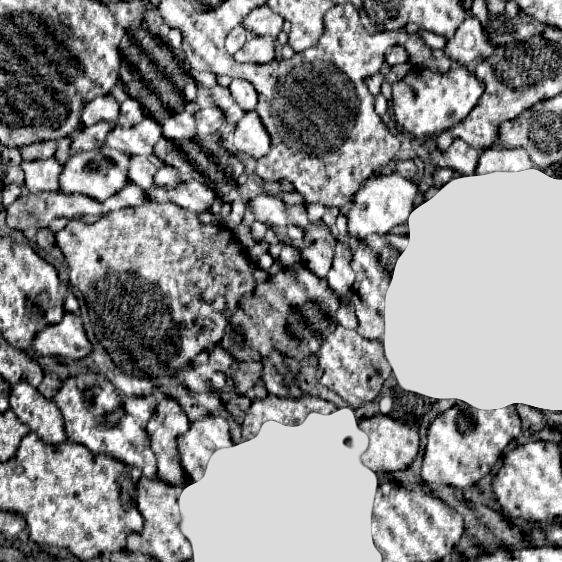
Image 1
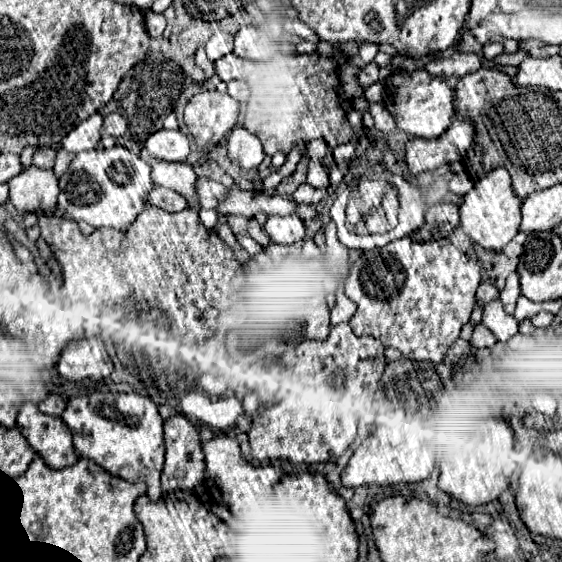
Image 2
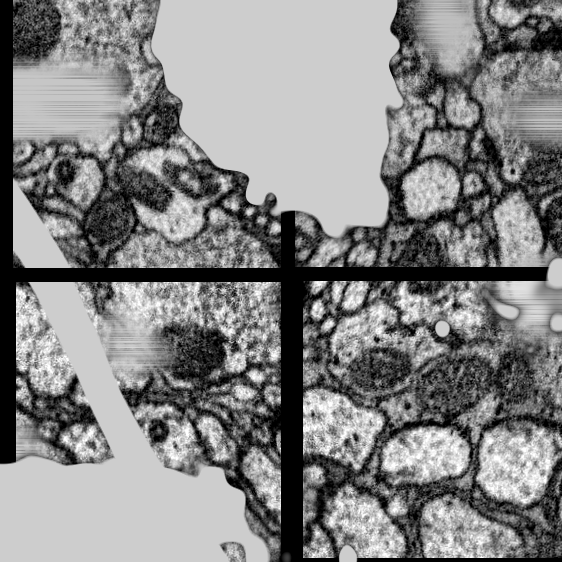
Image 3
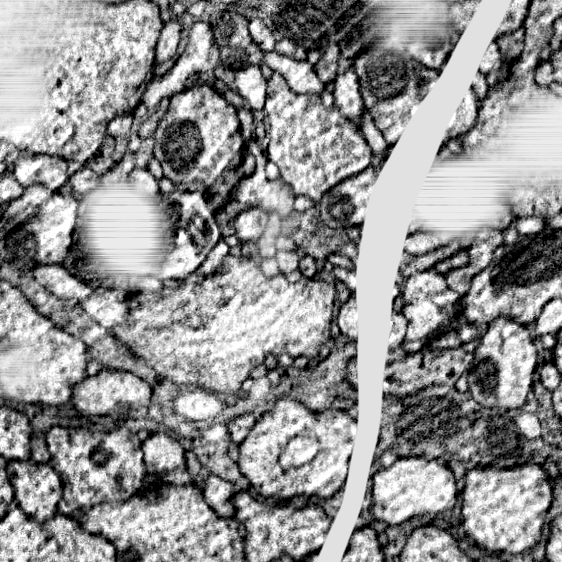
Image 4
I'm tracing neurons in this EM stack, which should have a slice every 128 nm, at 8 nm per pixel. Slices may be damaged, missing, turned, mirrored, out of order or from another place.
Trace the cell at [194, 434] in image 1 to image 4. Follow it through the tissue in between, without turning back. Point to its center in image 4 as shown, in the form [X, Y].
[275, 532]

